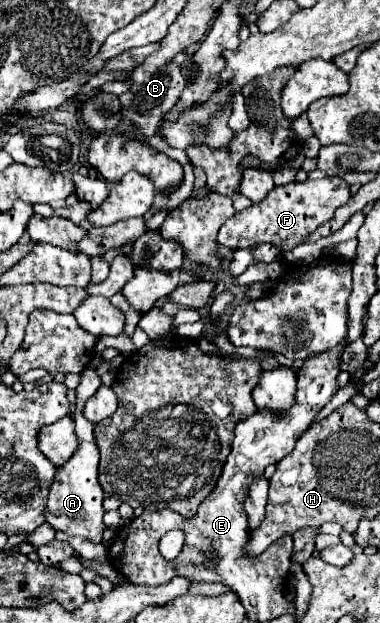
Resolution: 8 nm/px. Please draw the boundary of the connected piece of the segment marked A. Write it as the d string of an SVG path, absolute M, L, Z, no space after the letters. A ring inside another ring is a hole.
M94 364L88 366L88 370L82 370L82 380L80 386L76 388L78 394L78 402L76 402L76 412L74 412L74 420L76 420L76 434L80 434L80 446L76 450L76 454L70 458L70 462L66 462L64 466L60 466L56 470L56 478L52 484L52 492L48 496L48 508L46 508L46 522L56 528L66 532L68 536L82 536L94 544L102 542L102 532L104 532L104 508L102 508L102 500L104 500L104 492L98 484L98 446L94 440L94 424L88 422L82 416L82 406L84 402L98 390L98 386L102 384L100 376L94 372Z

